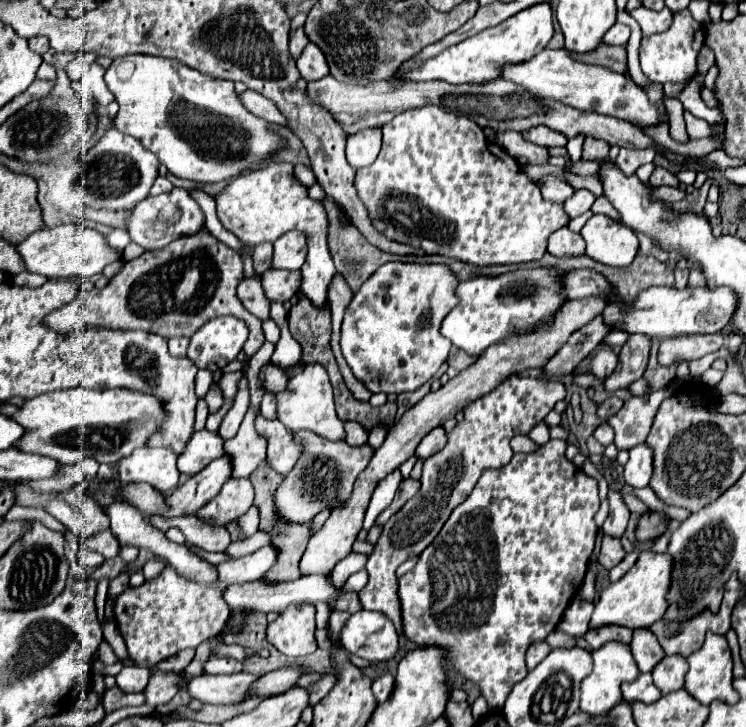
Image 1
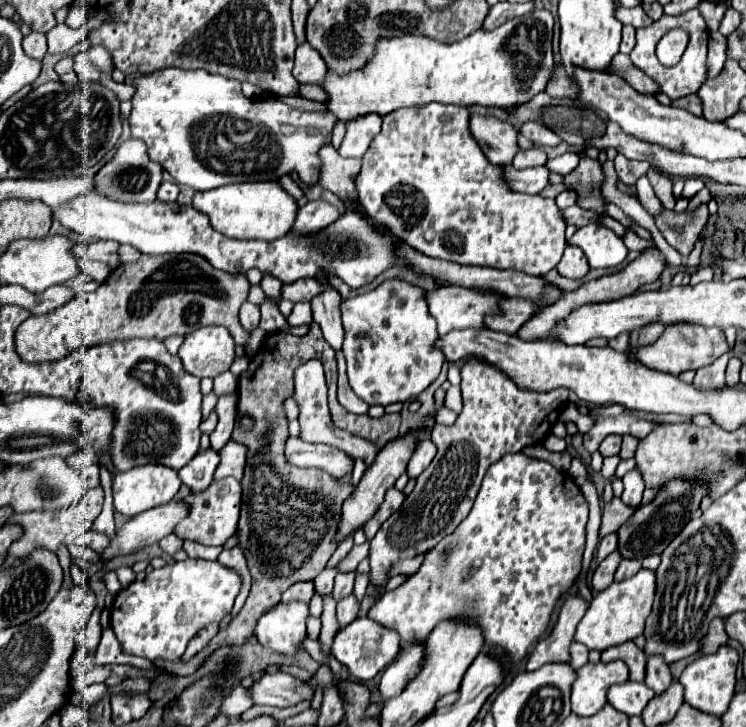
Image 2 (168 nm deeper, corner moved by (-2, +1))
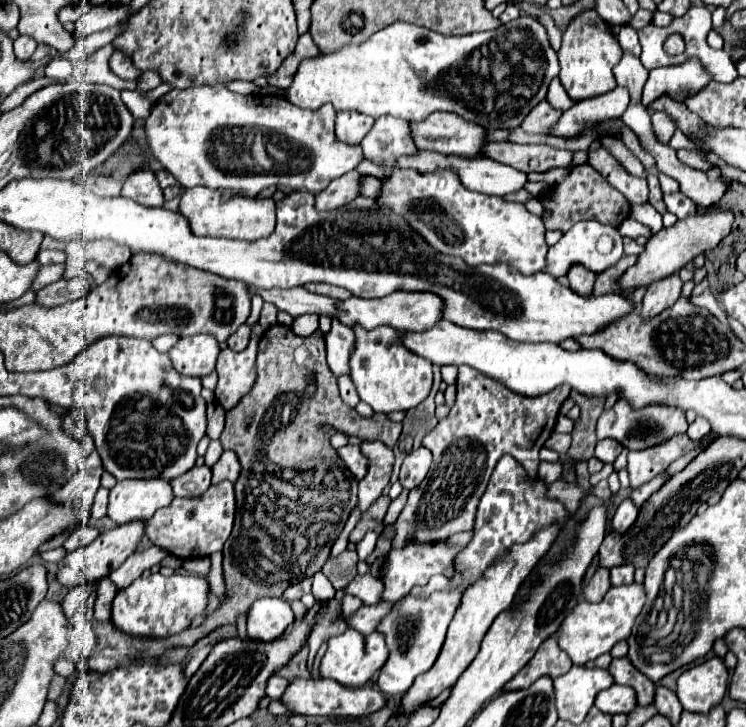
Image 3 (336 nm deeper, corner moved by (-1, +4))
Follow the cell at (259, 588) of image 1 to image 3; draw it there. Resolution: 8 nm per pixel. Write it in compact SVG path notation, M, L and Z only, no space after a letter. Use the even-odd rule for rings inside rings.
M367 532L367 534L365 534L365 538L357 544L357 554L359 554L359 560L363 560L363 562L365 562L365 560L373 554L377 538L379 538L379 534L377 534L377 532Z

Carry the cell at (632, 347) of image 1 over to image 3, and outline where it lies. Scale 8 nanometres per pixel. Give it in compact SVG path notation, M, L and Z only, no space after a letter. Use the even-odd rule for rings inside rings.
M677 274L649 284L641 310L639 310L639 316L643 320L651 320L653 316L659 316L663 310L667 310L679 298L681 286L683 286L683 282L679 280Z

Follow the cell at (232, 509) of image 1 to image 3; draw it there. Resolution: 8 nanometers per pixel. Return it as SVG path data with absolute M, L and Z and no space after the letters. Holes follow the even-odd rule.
M225 480L219 484L211 484L207 492L203 492L201 496L175 498L169 506L159 508L147 522L147 538L177 558L209 556L223 548L225 540L231 534L233 518L235 518L235 492L233 484Z

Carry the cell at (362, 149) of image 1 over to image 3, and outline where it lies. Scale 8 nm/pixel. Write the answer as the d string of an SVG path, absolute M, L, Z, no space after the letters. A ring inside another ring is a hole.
M339 112L337 114L337 138L345 144L359 144L363 136L371 130L373 118L359 112Z

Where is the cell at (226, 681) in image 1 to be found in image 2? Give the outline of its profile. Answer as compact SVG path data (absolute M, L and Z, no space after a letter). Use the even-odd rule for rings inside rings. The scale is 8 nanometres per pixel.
M284 671L264 673L248 693L254 703L272 707L292 707L302 701L314 699L314 689L306 681Z

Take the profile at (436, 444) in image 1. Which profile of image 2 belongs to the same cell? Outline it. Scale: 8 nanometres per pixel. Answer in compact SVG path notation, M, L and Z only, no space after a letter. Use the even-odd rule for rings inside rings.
M422 441L422 443L416 447L416 451L414 451L414 455L412 455L410 463L408 463L408 469L406 469L408 477L410 477L410 479L416 479L416 477L432 463L434 455L436 455L434 443L432 443L432 441Z

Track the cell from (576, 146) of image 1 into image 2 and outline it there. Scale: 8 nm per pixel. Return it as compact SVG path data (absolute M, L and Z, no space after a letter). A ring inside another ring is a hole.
M564 153L564 155L556 157L556 159L550 159L550 161L546 163L546 169L548 169L550 173L558 173L558 175L566 177L568 173L574 171L576 165L578 165L578 153Z

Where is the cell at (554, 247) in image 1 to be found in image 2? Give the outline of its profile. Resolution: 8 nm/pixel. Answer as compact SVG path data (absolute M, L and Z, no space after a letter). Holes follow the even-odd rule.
M566 247L556 269L568 279L582 279L590 271L586 257L582 255L582 251L578 251L578 247Z

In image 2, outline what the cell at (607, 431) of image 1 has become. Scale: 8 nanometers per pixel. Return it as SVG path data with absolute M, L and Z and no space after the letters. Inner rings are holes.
M608 435L602 443L600 443L600 453L602 457L612 457L612 455L618 455L620 453L620 443L622 443L622 437L620 435Z

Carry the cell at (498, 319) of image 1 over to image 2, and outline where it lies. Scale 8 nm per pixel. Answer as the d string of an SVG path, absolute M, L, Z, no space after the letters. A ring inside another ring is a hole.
M440 287L424 293L428 311L436 319L438 335L446 335L452 329L482 329L484 317L498 311L498 295L494 291L464 289L464 287Z

